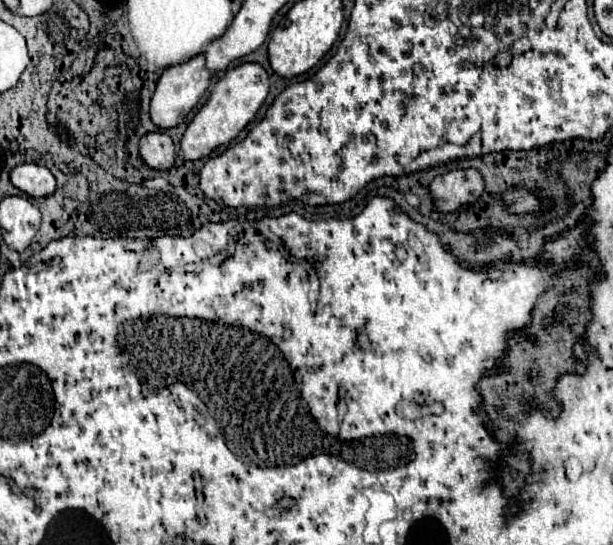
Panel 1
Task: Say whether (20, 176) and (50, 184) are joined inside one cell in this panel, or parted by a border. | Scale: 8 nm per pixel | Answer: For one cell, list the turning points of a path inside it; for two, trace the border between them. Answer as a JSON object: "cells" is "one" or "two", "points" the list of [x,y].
{"cells":"one","points":[[28,184]]}

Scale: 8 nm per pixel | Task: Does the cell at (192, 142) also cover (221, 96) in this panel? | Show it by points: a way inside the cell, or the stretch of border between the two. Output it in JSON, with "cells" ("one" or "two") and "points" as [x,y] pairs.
{"cells":"one","points":[[191,141],[211,107]]}

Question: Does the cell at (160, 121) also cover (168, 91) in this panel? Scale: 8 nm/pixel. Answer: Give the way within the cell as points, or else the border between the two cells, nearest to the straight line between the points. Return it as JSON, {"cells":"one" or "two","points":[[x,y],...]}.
{"cells":"one","points":[[166,106]]}

